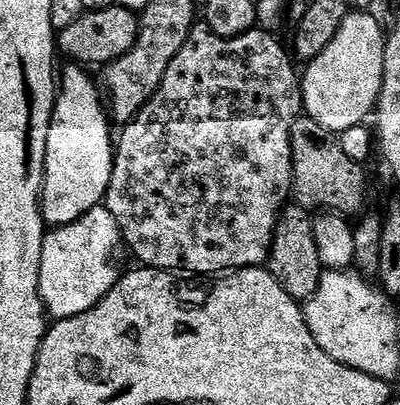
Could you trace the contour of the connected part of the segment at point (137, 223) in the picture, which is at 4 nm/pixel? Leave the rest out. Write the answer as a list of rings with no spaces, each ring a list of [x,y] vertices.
[[[206,25],[193,26],[186,37],[186,45],[182,45],[174,61],[170,61],[170,69],[166,69],[166,77],[162,77],[154,97],[146,101],[144,108],[129,123],[123,124],[121,131],[124,132],[121,135],[119,132],[114,143],[106,206],[120,226],[121,240],[136,254],[137,264],[173,273],[193,271],[196,277],[216,277],[242,267],[264,267],[267,264],[276,222],[280,219],[280,212],[289,206],[292,195],[292,126],[296,119],[301,118],[304,106],[302,79],[297,64],[289,48],[285,44],[283,47],[272,35],[275,34],[268,29],[253,29],[245,35],[227,39],[218,37]]]

